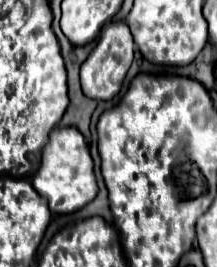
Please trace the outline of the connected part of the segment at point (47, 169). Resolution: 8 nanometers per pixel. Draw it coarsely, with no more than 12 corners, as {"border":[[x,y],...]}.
{"border":[[77,128],[51,130],[33,188],[53,214],[97,196],[93,160]]}

